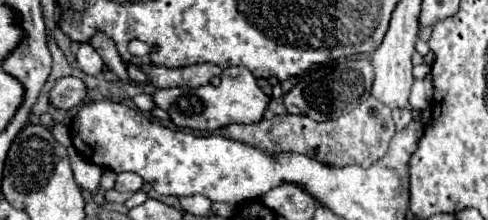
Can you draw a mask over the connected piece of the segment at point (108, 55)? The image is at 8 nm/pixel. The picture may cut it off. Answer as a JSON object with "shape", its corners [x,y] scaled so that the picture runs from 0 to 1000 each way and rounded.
{"shape":[[[197,145],[180,191],[184,191],[184,209],[193,209],[193,227],[209,255],[213,291],[221,300],[221,318],[238,327],[250,373],[266,373],[266,355],[262,355],[262,336],[258,336],[258,300],[254,300],[254,282],[246,273],[246,245],[242,245],[234,191],[230,191],[213,145]]]}

